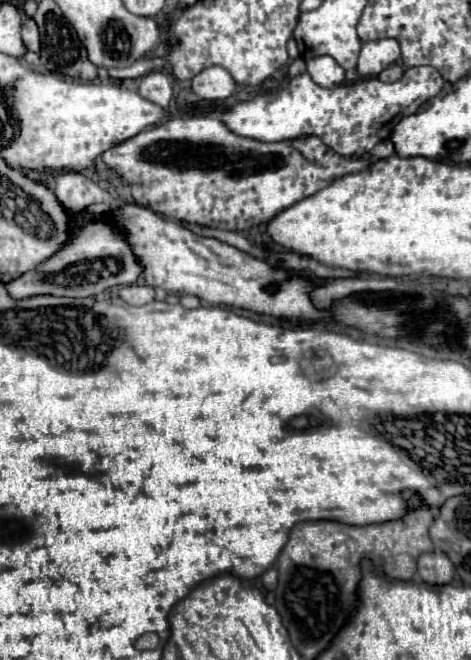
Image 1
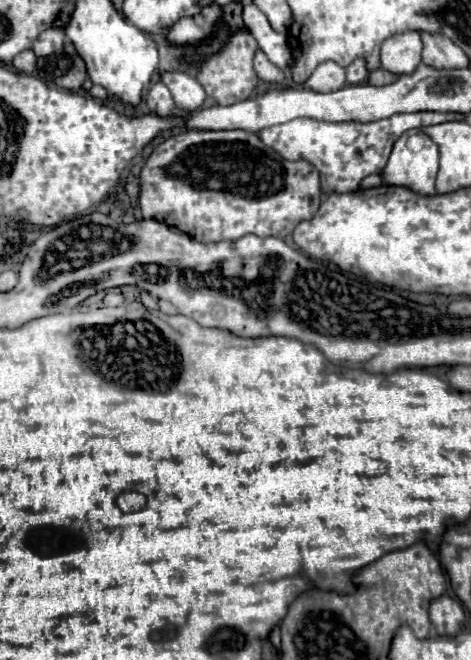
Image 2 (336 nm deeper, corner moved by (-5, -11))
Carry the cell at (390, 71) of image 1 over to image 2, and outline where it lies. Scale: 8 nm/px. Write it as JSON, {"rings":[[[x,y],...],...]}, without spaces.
{"rings":[[[376,69],[376,71],[372,71],[368,75],[368,83],[370,85],[390,85],[394,81],[396,81],[396,75],[390,73],[390,71],[386,71],[386,69]]]}

